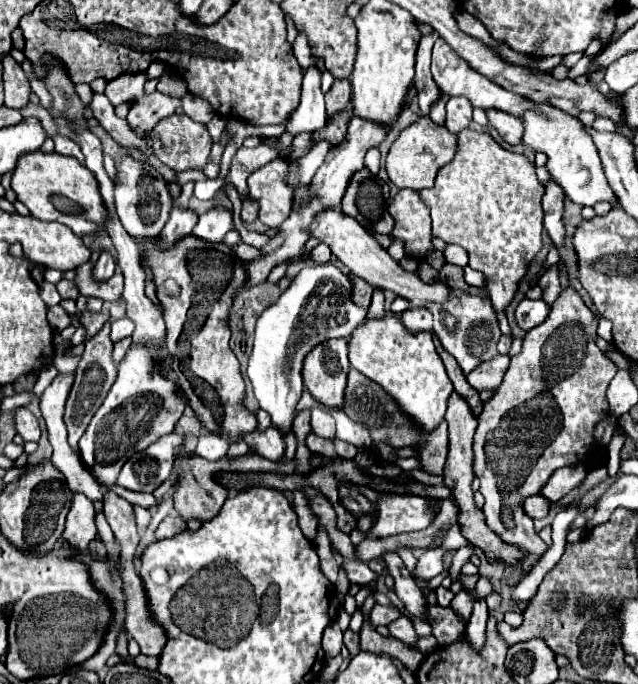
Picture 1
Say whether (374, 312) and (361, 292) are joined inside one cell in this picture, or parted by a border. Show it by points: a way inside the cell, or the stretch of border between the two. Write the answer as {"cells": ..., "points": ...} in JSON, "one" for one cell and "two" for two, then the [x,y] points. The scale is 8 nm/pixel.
{"cells":"two","points":[[368,309],[370,307],[370,304],[372,303],[373,289]]}

